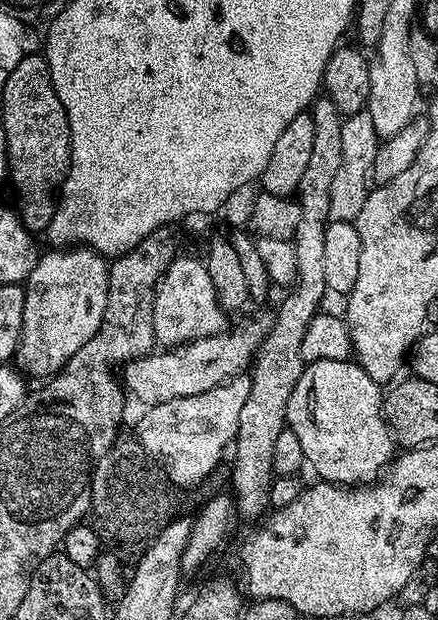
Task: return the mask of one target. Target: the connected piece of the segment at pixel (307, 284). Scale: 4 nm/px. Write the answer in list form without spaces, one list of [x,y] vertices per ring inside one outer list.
[[[297,273],[294,286],[278,307],[274,325],[269,326],[255,354],[250,373],[250,393],[242,406],[233,448],[235,467],[232,471],[232,493],[239,516],[246,515],[250,519],[262,517],[269,508],[275,440],[287,428],[286,406],[306,364],[301,358],[302,338],[310,319],[319,312],[323,297],[327,296],[325,285],[326,277],[306,277]]]

